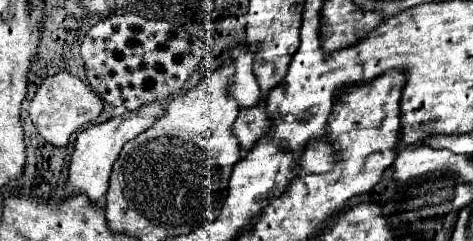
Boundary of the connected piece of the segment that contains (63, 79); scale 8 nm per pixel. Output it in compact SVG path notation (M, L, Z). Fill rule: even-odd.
M59 72L43 80L39 90L35 92L35 98L29 104L29 116L33 126L43 136L45 142L57 148L67 146L69 136L77 132L83 124L93 122L101 114L101 110L103 102L99 100L99 96L89 86L85 86L77 76L71 76L67 72Z

